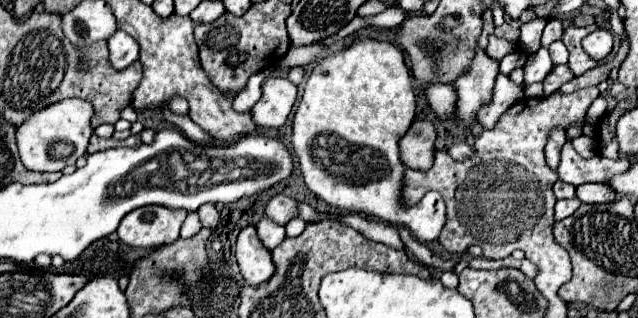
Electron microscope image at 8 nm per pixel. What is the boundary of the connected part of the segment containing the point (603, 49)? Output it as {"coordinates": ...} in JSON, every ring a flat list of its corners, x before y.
{"coordinates":[[597,28,583,38,583,48,591,58,603,60,613,48,613,36,605,28]]}

